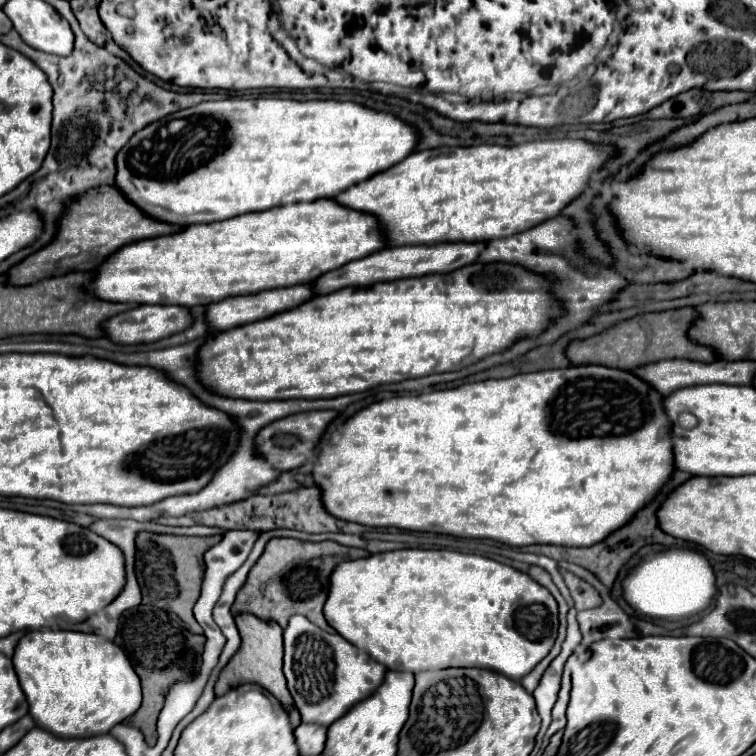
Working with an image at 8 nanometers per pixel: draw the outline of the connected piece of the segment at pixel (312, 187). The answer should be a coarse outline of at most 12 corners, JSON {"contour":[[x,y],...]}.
{"contour":[[220,100],[116,154],[192,226],[332,198],[416,130],[334,100]]}

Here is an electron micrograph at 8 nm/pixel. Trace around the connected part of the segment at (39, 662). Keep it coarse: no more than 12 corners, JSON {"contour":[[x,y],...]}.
{"contour":[[28,632],[12,664],[36,726],[108,734],[142,704],[124,650]]}

